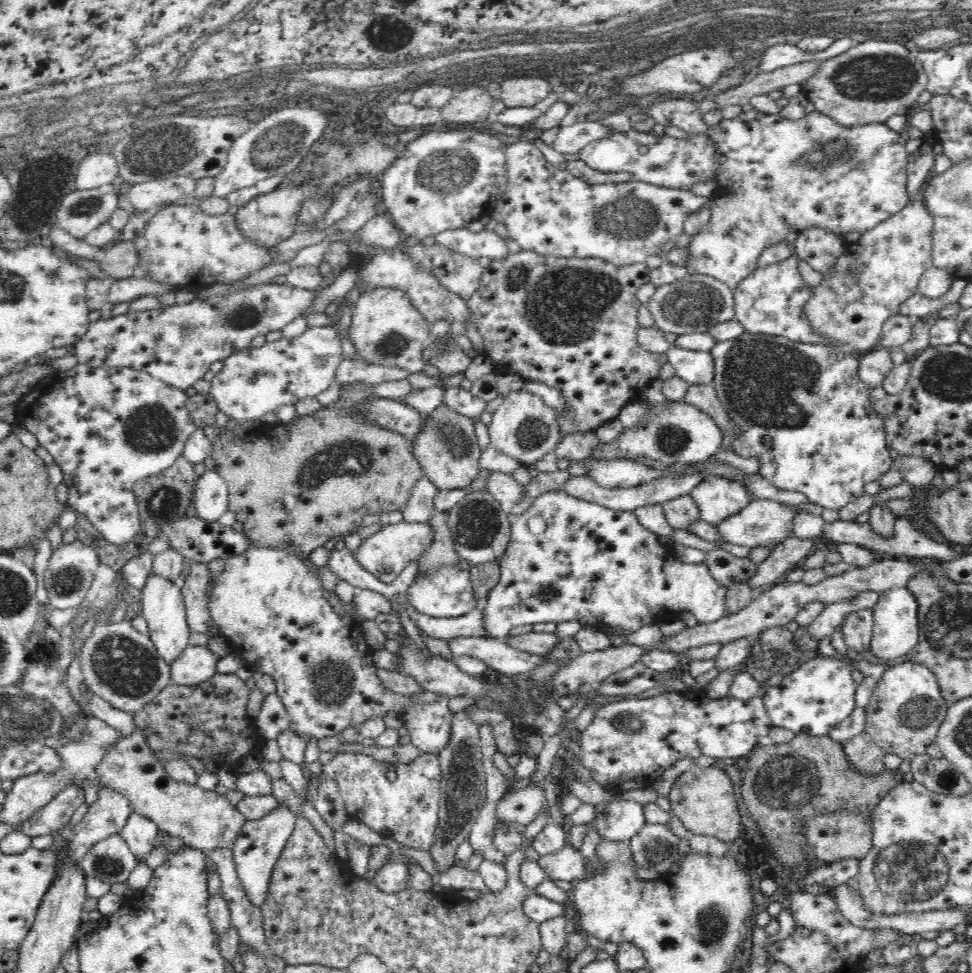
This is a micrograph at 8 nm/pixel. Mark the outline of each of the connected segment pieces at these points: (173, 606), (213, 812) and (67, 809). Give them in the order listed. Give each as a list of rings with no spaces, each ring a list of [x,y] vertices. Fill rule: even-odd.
[[[150,572],[141,596],[141,614],[147,620],[151,641],[157,648],[158,654],[170,665],[186,650],[191,633],[187,623],[182,589],[178,588],[175,582]]]
[[[138,728],[130,737],[116,742],[116,746],[108,750],[108,754],[96,766],[95,775],[100,778],[101,786],[110,787],[126,796],[132,809],[155,822],[159,830],[181,837],[186,846],[196,847],[197,850],[207,853],[218,848],[233,850],[238,831],[247,821],[224,795],[170,779],[165,766],[154,757],[146,737]]]
[[[76,785],[66,786],[46,806],[42,806],[30,816],[28,822],[21,823],[19,831],[31,837],[54,833],[69,822],[72,814],[84,802],[84,789]]]

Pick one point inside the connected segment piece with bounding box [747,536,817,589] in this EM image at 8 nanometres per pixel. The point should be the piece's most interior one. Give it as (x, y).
(788, 555)

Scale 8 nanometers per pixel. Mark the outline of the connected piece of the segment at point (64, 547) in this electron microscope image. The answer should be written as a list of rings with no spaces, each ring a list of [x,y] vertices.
[[[79,540],[70,544],[60,544],[58,547],[48,561],[46,570],[44,570],[44,584],[53,608],[68,610],[79,607],[84,602],[101,560],[96,550]]]

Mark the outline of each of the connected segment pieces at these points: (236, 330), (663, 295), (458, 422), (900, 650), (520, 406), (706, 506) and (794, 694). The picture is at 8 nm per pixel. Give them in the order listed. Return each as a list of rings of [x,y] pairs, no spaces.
[[[256,284],[228,296],[210,296],[189,304],[174,304],[159,310],[135,312],[98,320],[74,346],[79,363],[92,367],[126,366],[144,370],[154,379],[182,391],[204,379],[210,366],[250,347],[256,336],[283,330],[295,318],[306,316],[318,292],[285,284]]]
[[[687,273],[681,280],[656,288],[647,303],[655,326],[665,332],[680,336],[691,332],[707,332],[711,326],[735,319],[733,291],[720,280],[710,276]]]
[[[444,401],[436,410],[425,415],[420,434],[413,440],[413,453],[425,475],[439,490],[463,489],[477,476],[482,450],[474,433],[476,419],[452,410]]]
[[[892,588],[879,597],[872,608],[874,613],[871,651],[884,661],[892,661],[899,656],[907,655],[918,644],[918,603],[907,588]]]
[[[523,389],[508,394],[492,415],[488,427],[490,445],[498,452],[512,456],[525,467],[536,464],[548,452],[555,452],[556,446],[563,438],[560,423],[556,419],[556,411],[546,405],[542,397]]]
[[[712,474],[690,492],[690,497],[700,509],[701,520],[715,527],[753,501],[746,486]]]
[[[820,655],[802,663],[797,669],[785,675],[780,684],[771,686],[766,691],[762,700],[771,719],[771,727],[776,726],[787,729],[796,735],[807,733],[814,737],[820,737],[829,735],[838,724],[841,724],[843,720],[846,720],[854,713],[857,689],[856,681],[852,679],[850,662],[846,661],[846,659],[838,659],[838,657]]]

